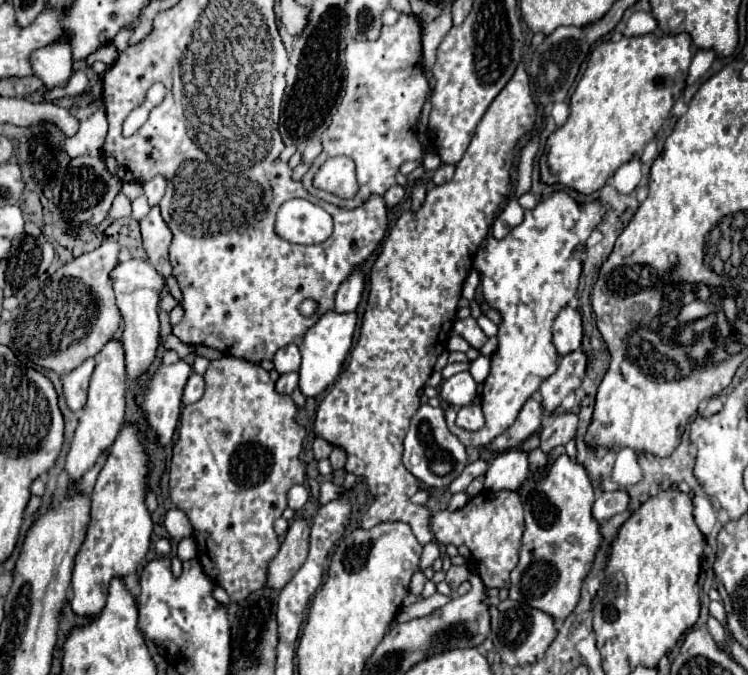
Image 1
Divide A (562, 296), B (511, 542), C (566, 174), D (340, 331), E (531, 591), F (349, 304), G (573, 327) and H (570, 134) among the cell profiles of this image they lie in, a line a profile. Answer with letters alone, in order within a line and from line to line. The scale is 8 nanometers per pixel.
A
B
C H
D
E
F
G

